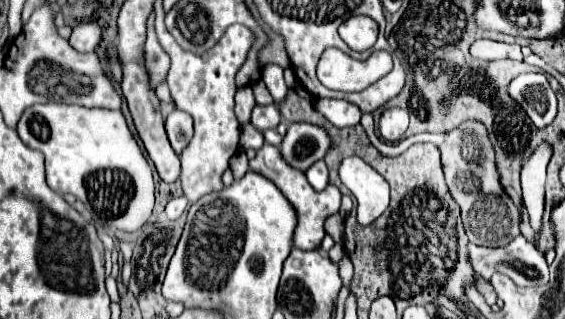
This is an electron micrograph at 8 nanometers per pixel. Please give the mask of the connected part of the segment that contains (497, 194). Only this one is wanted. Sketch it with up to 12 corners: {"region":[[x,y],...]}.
{"region":[[480,121],[424,133],[442,153],[466,235],[506,247],[520,209]]}

